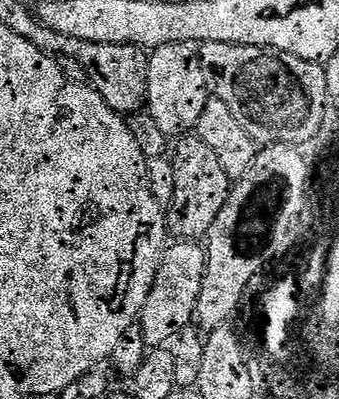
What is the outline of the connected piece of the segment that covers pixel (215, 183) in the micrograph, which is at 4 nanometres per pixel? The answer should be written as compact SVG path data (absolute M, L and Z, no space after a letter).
M195 133L177 138L176 152L170 155L174 165L174 197L166 207L166 222L169 232L180 241L200 241L207 236L214 225L214 217L222 213L228 194L232 191L233 180L229 179L218 153L210 149Z

